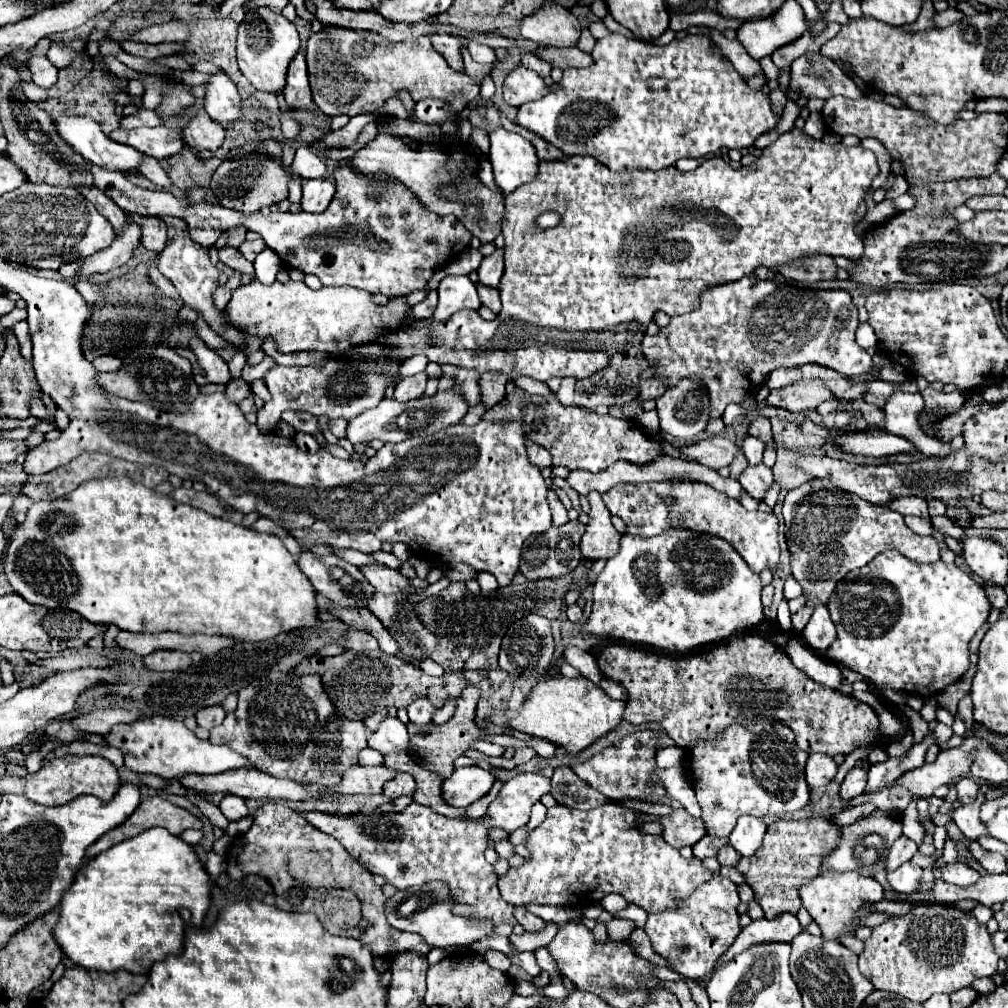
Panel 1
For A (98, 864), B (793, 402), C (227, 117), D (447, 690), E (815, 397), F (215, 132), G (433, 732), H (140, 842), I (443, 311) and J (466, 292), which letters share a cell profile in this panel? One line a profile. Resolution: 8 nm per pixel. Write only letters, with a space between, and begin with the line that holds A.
A H
B E
C
D
F
G
I J

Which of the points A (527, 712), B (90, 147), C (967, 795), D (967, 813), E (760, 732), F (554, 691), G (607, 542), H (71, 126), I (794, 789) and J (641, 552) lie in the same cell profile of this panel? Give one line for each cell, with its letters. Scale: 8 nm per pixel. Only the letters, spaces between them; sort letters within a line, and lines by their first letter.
A F
B H
C
D
E I
G
J

